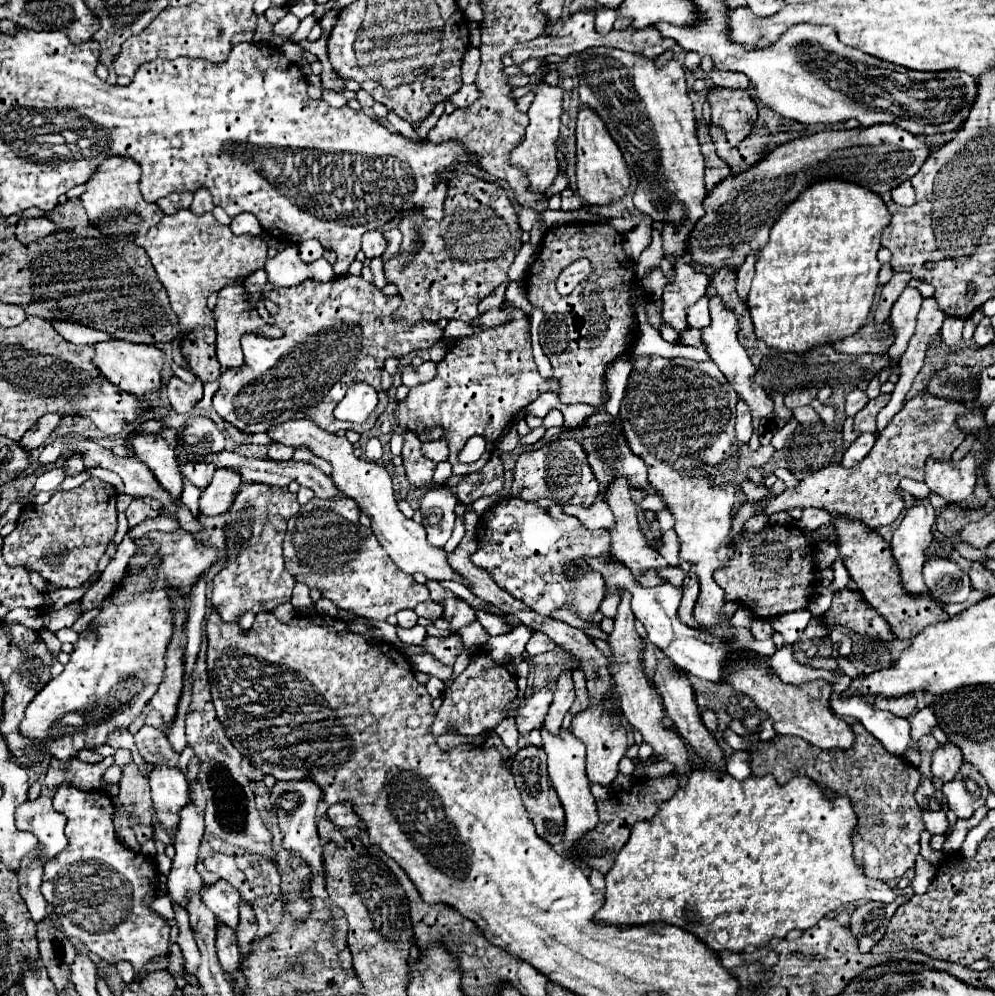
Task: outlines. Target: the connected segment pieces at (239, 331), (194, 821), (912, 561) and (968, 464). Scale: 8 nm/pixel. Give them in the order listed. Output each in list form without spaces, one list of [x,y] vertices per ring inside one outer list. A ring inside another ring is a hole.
[[[235,281],[233,285],[225,285],[225,289],[219,291],[219,301],[213,309],[215,319],[215,331],[217,331],[217,361],[223,369],[239,369],[245,363],[243,351],[241,351],[241,337],[247,333],[257,333],[265,337],[281,337],[281,331],[277,327],[267,325],[255,309],[249,309],[245,301],[245,289],[241,287],[241,281]]]
[[[191,801],[191,805],[181,811],[181,821],[173,839],[177,853],[173,857],[171,873],[167,879],[167,891],[169,891],[171,903],[183,909],[187,907],[193,895],[201,895],[201,891],[205,889],[201,875],[195,871],[197,849],[199,849],[203,831],[205,831],[203,811]]]
[[[925,499],[925,501],[915,501],[915,505],[905,513],[901,525],[893,531],[893,539],[891,539],[891,553],[897,561],[897,567],[899,567],[899,581],[901,581],[901,587],[913,595],[913,597],[931,597],[933,595],[929,593],[925,581],[923,581],[923,575],[921,575],[921,567],[925,563],[925,555],[923,555],[923,549],[927,549],[933,541],[933,533],[931,533],[931,527],[935,523],[935,511],[931,507],[931,503]]]
[[[967,453],[959,463],[937,463],[929,461],[925,471],[927,487],[937,493],[945,503],[959,503],[973,495],[977,483],[977,463]]]

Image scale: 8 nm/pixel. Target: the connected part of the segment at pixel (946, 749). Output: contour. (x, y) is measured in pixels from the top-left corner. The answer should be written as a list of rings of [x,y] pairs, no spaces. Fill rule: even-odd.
[[[947,743],[947,745],[935,749],[931,771],[933,771],[933,777],[939,777],[941,781],[953,781],[953,777],[961,769],[961,765],[963,765],[961,751],[957,749],[957,745]]]

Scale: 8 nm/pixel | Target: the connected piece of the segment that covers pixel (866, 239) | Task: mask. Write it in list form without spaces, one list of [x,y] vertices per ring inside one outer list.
[[[825,181],[825,185],[813,185],[809,193],[801,193],[801,197],[779,217],[777,225],[773,225],[769,243],[759,253],[755,265],[747,303],[755,325],[755,337],[765,341],[771,349],[807,353],[813,347],[831,345],[857,333],[867,321],[877,291],[877,273],[881,269],[877,251],[885,225],[889,225],[889,211],[883,199],[877,193],[867,193],[867,189],[861,189],[859,185]]]

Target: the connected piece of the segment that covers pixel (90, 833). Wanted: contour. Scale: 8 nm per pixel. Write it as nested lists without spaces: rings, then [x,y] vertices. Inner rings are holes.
[[[63,783],[53,795],[55,811],[67,817],[65,835],[69,845],[53,859],[45,863],[41,893],[53,905],[63,933],[81,941],[91,953],[99,955],[107,963],[129,961],[139,973],[153,957],[169,951],[169,923],[151,909],[151,903],[157,895],[157,865],[143,853],[135,853],[125,847],[113,829],[113,799],[105,791],[81,791]]]

